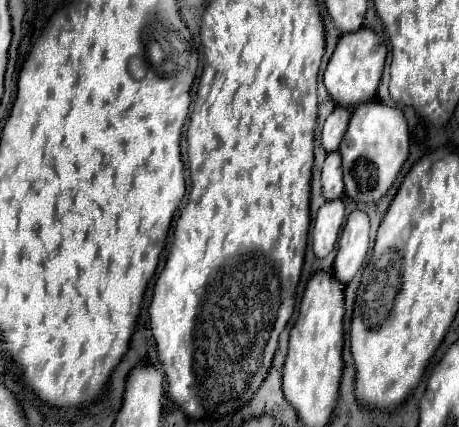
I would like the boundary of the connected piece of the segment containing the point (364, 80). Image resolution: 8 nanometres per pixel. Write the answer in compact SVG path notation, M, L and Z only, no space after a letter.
M360 28L360 32L352 32L352 36L342 36L324 72L324 84L328 88L328 94L338 106L346 108L354 108L374 100L382 78L384 62L386 62L386 46L374 30Z

